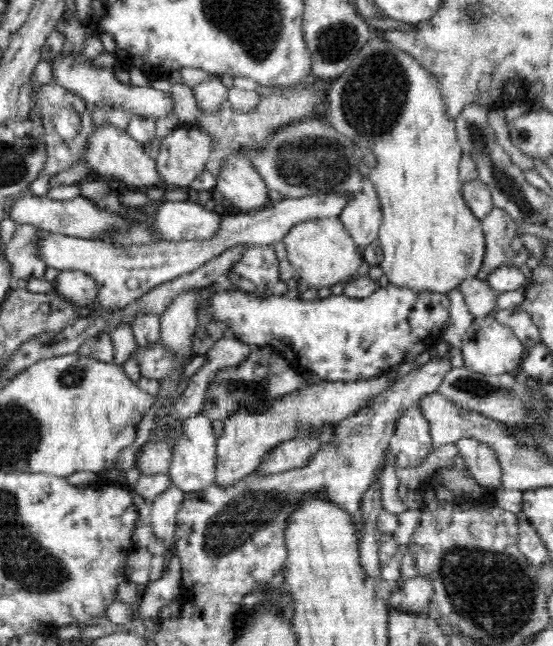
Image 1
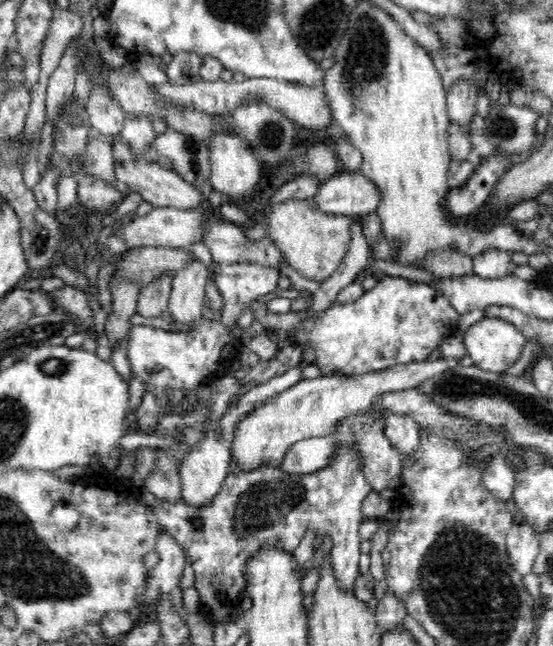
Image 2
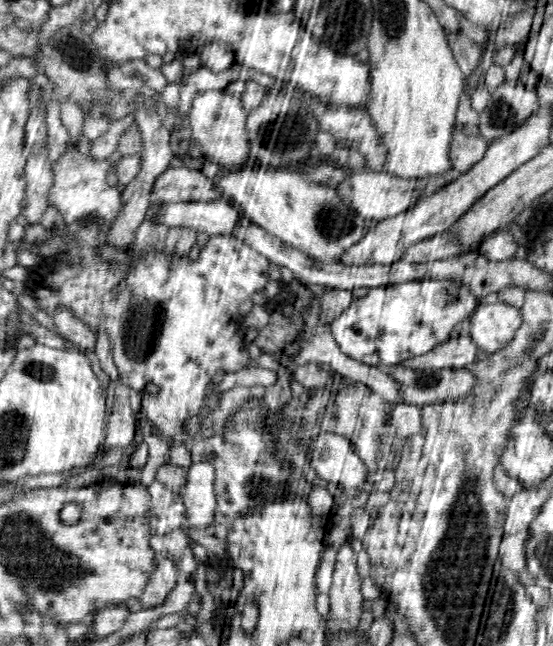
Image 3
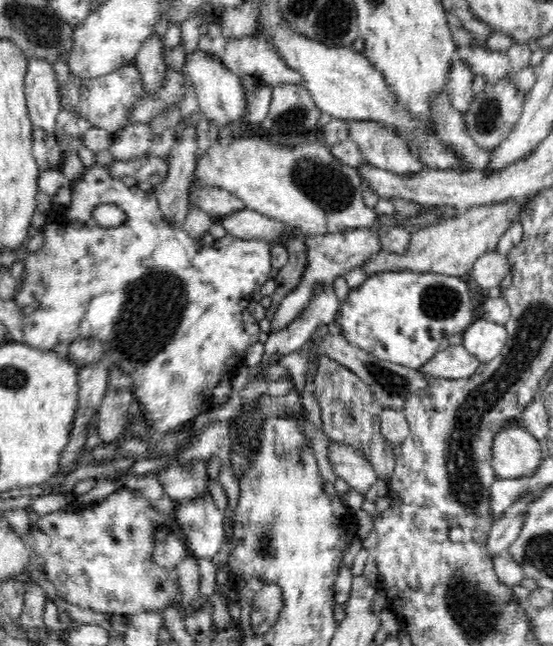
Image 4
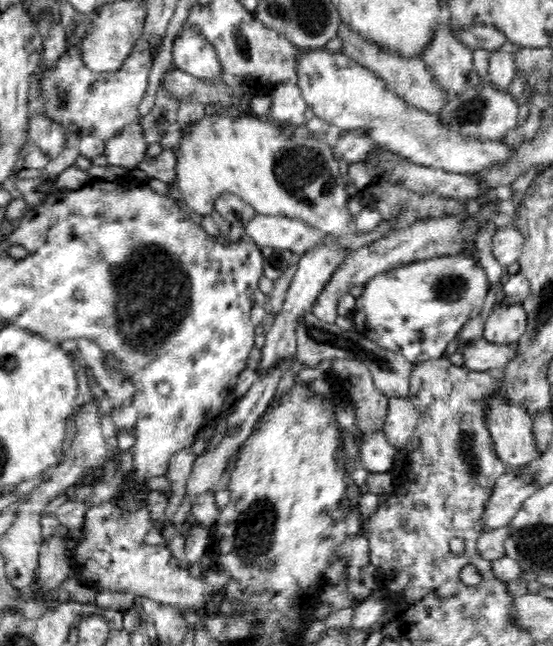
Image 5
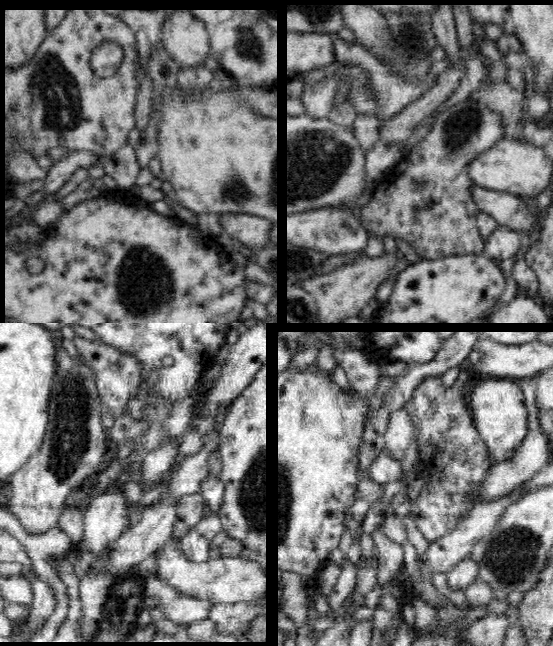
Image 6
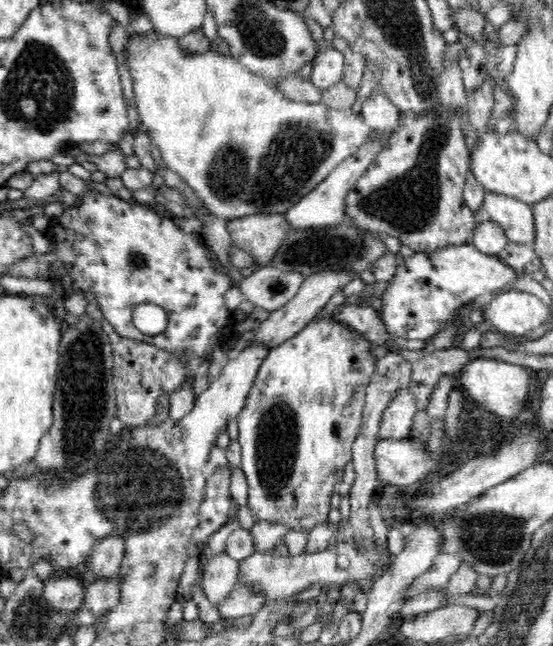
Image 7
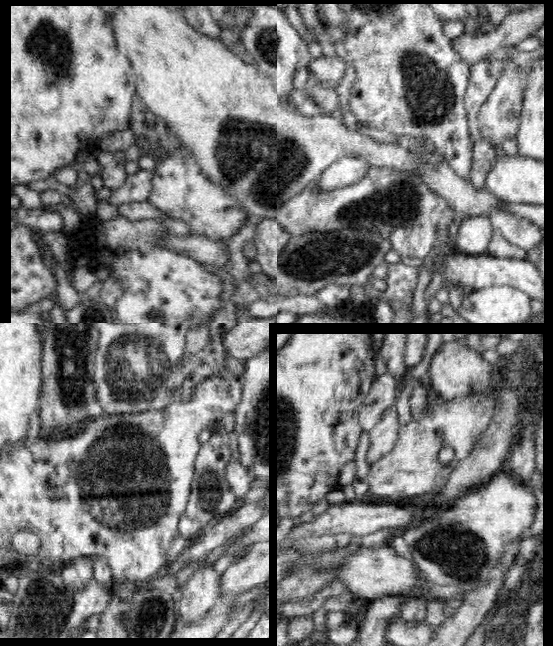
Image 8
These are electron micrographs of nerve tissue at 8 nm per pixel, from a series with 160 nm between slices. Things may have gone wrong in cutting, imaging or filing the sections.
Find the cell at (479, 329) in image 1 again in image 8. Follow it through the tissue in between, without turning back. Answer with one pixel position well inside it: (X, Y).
(501, 307)

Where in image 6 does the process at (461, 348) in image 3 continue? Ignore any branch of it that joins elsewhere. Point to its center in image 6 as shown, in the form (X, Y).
(489, 358)

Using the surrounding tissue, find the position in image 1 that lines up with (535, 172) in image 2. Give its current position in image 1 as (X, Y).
(546, 176)

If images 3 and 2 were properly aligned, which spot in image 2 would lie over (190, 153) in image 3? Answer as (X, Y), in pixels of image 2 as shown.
(194, 157)

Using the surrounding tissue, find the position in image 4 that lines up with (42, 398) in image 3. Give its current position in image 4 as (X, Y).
(21, 412)

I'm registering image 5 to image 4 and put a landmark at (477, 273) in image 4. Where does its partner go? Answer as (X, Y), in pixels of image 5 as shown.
(491, 259)

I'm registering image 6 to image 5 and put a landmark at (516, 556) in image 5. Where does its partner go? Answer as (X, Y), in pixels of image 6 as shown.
(505, 571)

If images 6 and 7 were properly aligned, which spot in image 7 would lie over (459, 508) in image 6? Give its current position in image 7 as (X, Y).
(460, 491)

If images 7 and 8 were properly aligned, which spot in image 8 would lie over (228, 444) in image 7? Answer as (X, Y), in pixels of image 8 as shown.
(214, 440)

